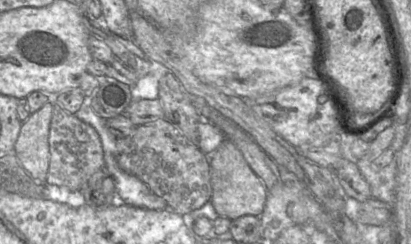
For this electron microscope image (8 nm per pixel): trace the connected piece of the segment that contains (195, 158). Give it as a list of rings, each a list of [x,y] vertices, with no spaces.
[[[165,119],[136,126],[128,136],[117,138],[116,161],[122,171],[144,182],[177,214],[188,214],[211,201],[210,159]]]

